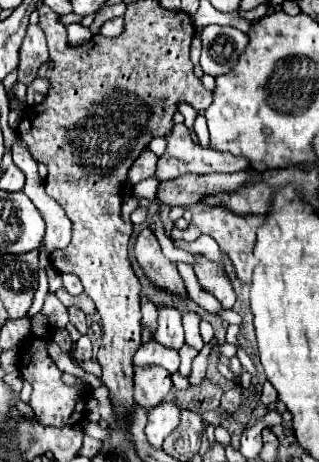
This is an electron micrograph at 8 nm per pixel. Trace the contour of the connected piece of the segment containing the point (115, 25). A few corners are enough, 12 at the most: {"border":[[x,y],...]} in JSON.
{"border":[[112,18],[100,34],[116,38],[124,30],[122,18]]}

